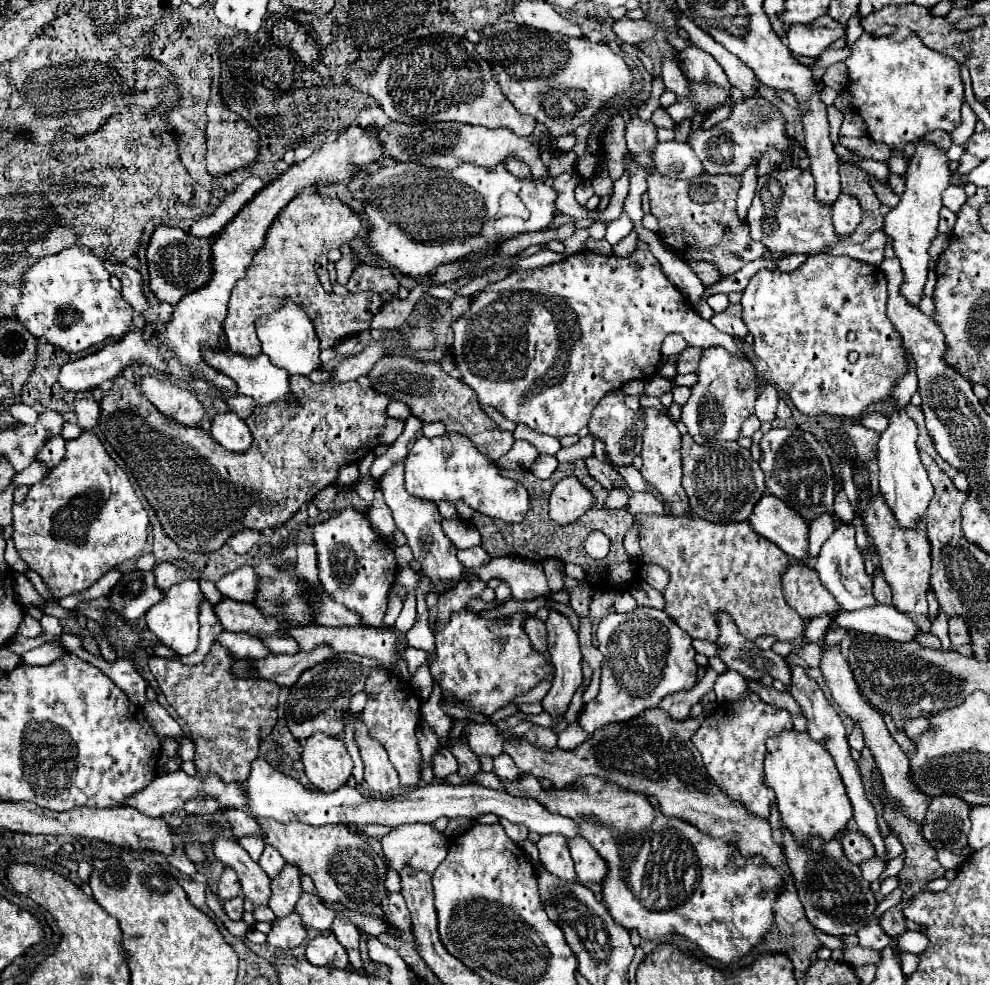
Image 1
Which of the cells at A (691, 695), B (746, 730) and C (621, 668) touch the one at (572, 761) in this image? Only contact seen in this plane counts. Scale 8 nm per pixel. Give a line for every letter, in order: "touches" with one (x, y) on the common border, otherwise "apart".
A: touches (670, 716)
B: touches (715, 781)
C: touches (623, 722)

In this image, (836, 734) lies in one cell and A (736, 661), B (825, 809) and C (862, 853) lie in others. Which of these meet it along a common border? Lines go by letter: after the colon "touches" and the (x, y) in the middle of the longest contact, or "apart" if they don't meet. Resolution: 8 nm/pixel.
A: touches (791, 676)
B: touches (836, 769)
C: touches (868, 840)

